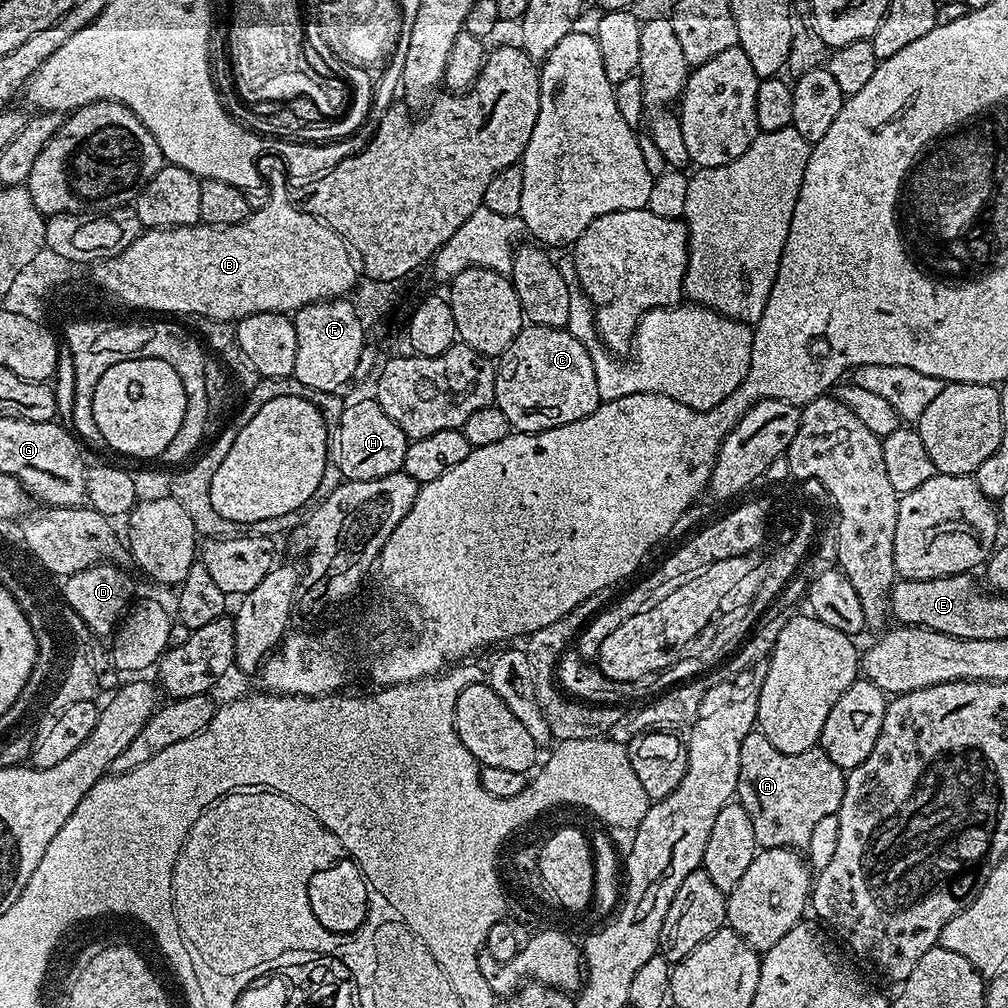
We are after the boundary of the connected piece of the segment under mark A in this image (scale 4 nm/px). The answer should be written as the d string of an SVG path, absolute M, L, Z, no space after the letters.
M759 730L746 734L738 762L736 796L746 814L750 814L750 822L754 822L757 845L761 849L804 850L816 827L827 816L829 819L839 812L845 775L845 769L834 766L819 747L802 754L782 754Z

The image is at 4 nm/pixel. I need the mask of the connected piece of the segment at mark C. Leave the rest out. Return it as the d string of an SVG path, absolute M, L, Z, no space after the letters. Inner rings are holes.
M525 323L519 334L506 346L506 350L498 357L496 364L496 399L495 407L506 414L506 418L518 432L541 432L558 426L566 426L570 422L578 422L590 414L602 403L598 394L598 378L594 378L594 362L574 338L567 328L551 328Z

